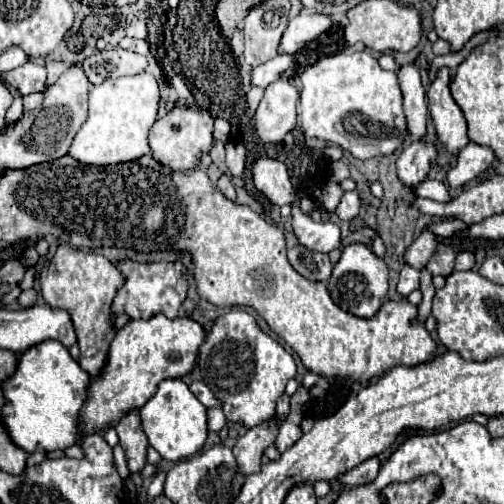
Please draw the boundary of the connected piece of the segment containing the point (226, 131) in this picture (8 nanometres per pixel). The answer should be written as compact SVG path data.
M216 118L214 120L214 138L226 142L229 139L230 135L230 124L221 118Z

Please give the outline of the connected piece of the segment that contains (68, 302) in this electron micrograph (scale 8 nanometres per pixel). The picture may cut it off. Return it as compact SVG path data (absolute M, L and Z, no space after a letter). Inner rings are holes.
M68 245L58 247L52 261L48 261L40 273L40 289L50 307L66 309L72 315L72 323L76 329L78 345L80 345L80 367L96 379L106 365L108 349L114 339L112 325L112 299L116 291L124 285L124 275L120 269L110 263L106 257L94 251L80 251Z

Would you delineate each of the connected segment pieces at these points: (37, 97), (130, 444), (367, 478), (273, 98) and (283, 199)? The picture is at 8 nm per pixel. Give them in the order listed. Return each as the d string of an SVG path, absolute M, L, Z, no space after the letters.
M44 87L42 91L38 91L38 93L24 95L24 109L26 109L26 111L32 111L32 109L40 107L40 105L42 105L42 99L44 99L44 91L46 91L46 87Z
M138 409L128 411L116 423L116 431L118 431L118 437L120 437L120 445L126 451L130 471L140 473L144 463L146 463L146 449L148 449L148 437L142 429L140 411Z
M370 457L366 461L362 461L360 465L356 465L354 469L350 469L348 473L340 475L340 481L344 483L344 489L352 489L358 485L366 485L372 483L380 471L380 459L378 457Z
M278 79L266 87L254 115L254 129L262 141L278 143L294 129L298 99L298 89L286 79Z
M260 157L252 165L252 179L258 191L279 207L294 201L294 187L282 161Z

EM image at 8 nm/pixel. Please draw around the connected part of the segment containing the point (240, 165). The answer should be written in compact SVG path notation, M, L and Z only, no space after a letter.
M226 143L226 167L228 171L234 171L232 175L240 175L246 165L246 147L242 143Z

